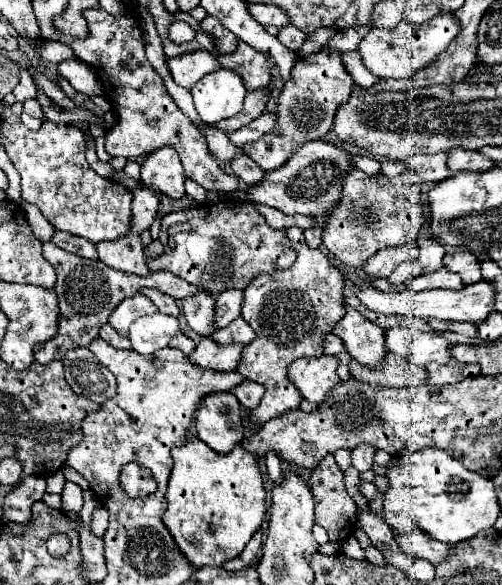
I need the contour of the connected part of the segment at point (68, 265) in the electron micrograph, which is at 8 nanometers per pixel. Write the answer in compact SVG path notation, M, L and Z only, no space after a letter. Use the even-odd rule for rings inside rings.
M50 241L42 243L42 255L56 269L58 281L54 285L54 291L58 293L58 303L60 303L60 321L58 321L56 337L46 341L46 343L38 343L34 347L34 357L42 365L46 365L50 361L64 361L64 357L70 349L90 347L90 341L98 339L98 331L102 325L106 325L114 307L122 299L136 295L140 287L160 289L162 293L168 293L178 301L184 301L184 297L192 297L192 293L202 291L196 285L190 285L188 281L182 281L180 277L176 277L174 273L168 273L168 271L154 271L146 277L128 275L128 273L110 269L102 261L84 259L84 257L78 257L74 253L68 253Z

